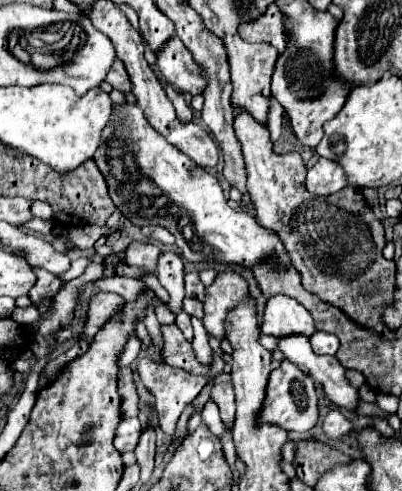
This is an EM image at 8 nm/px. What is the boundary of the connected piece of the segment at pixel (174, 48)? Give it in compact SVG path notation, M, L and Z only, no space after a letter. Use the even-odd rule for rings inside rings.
M178 37L170 39L170 43L166 43L162 51L154 51L154 55L160 73L174 89L186 91L190 95L198 95L204 91L206 81L200 77L198 65Z

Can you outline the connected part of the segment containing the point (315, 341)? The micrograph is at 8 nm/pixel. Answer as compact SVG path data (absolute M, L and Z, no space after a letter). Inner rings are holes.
M316 331L316 333L310 337L310 343L312 343L312 349L314 349L316 353L336 355L336 351L338 351L338 339L334 339L334 335L326 335L324 331Z

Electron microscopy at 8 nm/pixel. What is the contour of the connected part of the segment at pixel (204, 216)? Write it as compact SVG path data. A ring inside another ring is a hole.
M114 105L112 123L102 133L94 161L108 183L110 197L118 211L138 227L166 227L176 237L176 245L186 261L208 265L228 263L250 271L258 265L270 265L276 271L294 267L278 233L260 227L250 213L232 209L218 179L194 167L188 155L166 143L166 139L148 125L136 105Z

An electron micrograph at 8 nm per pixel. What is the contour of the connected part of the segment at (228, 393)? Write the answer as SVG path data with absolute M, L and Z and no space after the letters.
M228 383L228 385L216 385L216 387L212 389L210 397L216 401L224 425L226 425L226 427L234 427L236 399L234 399L234 391L232 391L232 383Z

